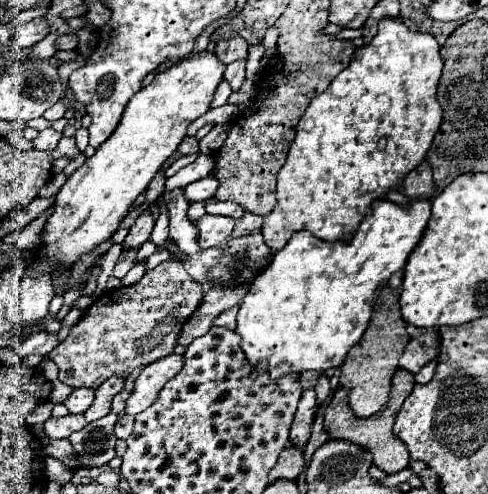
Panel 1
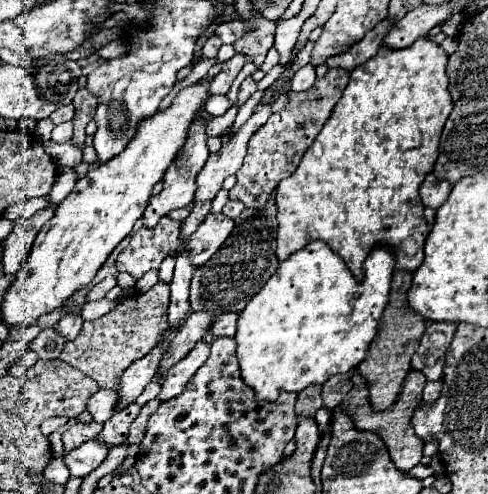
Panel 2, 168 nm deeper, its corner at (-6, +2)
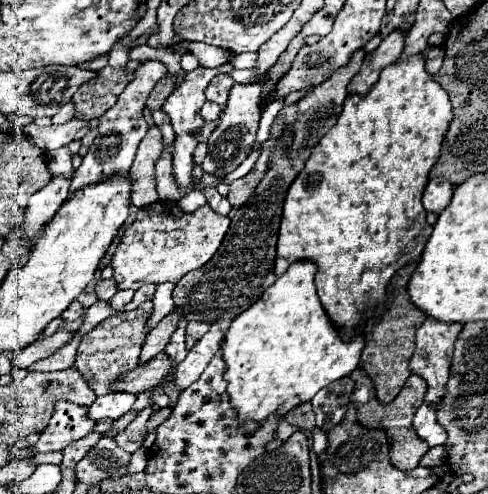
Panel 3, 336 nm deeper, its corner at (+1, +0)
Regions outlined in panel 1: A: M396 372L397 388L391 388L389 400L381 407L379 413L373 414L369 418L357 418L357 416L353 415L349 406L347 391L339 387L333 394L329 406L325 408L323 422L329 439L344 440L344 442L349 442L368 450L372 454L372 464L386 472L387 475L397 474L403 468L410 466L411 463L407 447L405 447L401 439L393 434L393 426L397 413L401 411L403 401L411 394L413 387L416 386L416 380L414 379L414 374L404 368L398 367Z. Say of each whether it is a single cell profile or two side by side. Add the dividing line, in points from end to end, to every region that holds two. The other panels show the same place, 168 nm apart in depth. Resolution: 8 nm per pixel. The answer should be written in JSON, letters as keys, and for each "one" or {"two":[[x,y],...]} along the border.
{"A":"one"}

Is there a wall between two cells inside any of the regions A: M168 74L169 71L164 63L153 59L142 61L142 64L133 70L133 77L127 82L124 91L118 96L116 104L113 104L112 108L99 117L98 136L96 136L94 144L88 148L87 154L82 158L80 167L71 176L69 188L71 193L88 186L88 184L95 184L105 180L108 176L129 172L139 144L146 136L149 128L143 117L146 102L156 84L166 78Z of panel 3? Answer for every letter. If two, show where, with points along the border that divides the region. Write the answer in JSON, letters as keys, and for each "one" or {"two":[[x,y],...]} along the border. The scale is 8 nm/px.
{"A":"one"}

